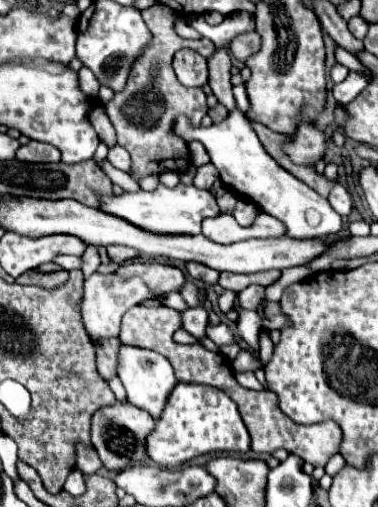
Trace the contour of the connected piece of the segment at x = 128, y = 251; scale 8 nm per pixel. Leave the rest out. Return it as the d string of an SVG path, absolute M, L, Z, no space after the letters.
M108 246L106 252L108 252L110 260L114 260L114 262L118 262L118 264L122 264L122 262L132 260L132 258L138 256L138 252L136 252L134 248L128 248L128 246Z

